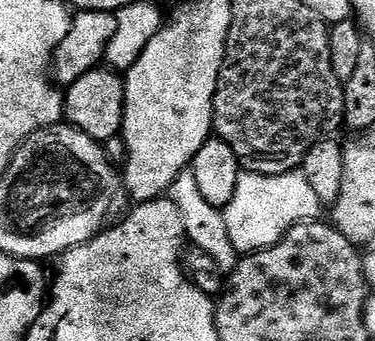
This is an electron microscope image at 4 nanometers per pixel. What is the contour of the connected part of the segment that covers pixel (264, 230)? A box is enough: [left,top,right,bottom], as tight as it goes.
[222,170,321,254]

